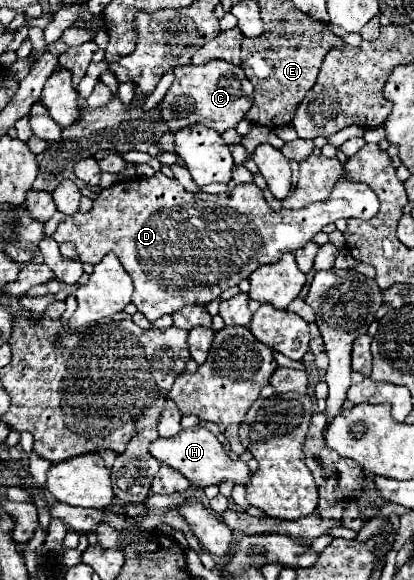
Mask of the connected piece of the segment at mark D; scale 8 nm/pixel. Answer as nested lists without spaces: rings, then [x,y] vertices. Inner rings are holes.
[[[156,173],[148,179],[126,179],[112,185],[110,189],[102,189],[100,195],[92,201],[92,209],[88,213],[66,217],[64,221],[60,221],[52,237],[58,243],[74,243],[82,263],[96,265],[106,253],[112,251],[134,281],[132,303],[138,307],[140,313],[144,313],[148,321],[154,321],[162,315],[172,315],[184,305],[208,305],[210,301],[218,299],[224,289],[238,285],[242,279],[248,279],[250,273],[256,271],[260,265],[276,263],[282,253],[304,247],[328,223],[350,217],[368,221],[374,217],[376,211],[376,193],[368,185],[352,183],[348,179],[338,179],[326,201],[310,203],[302,209],[272,211],[266,205],[262,191],[254,183],[236,185],[222,195],[192,195],[184,191],[184,187],[176,179],[170,179],[164,173]]]

